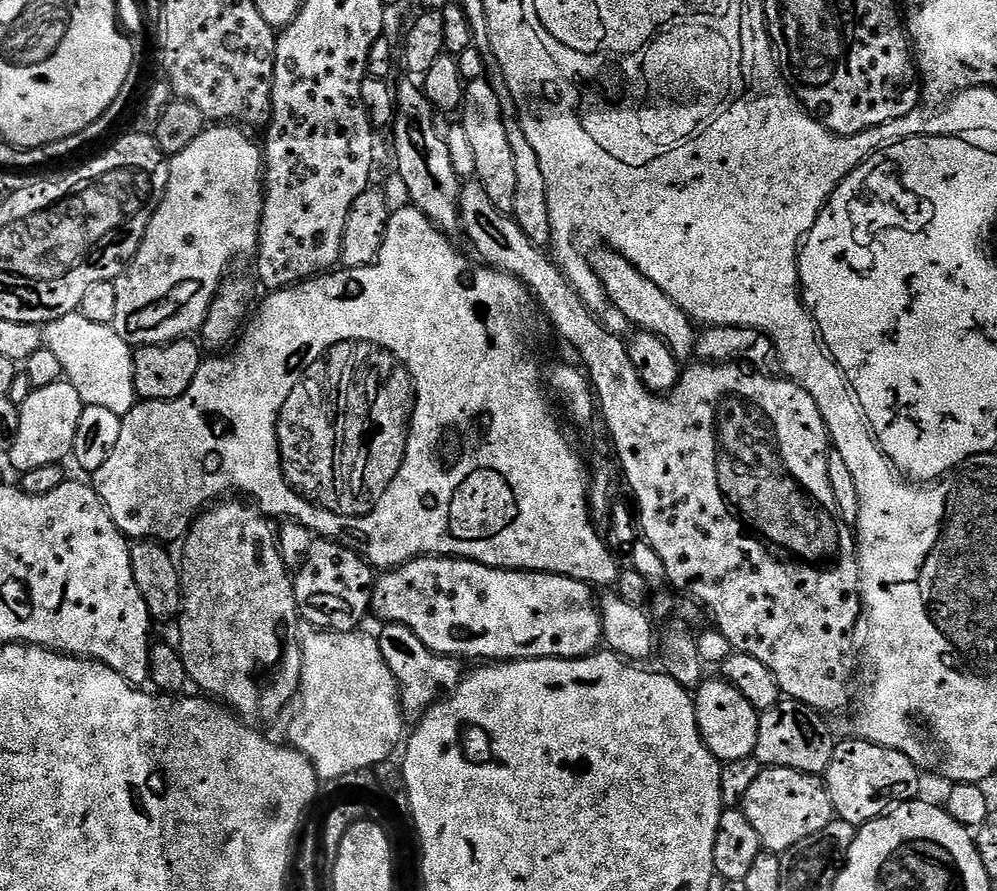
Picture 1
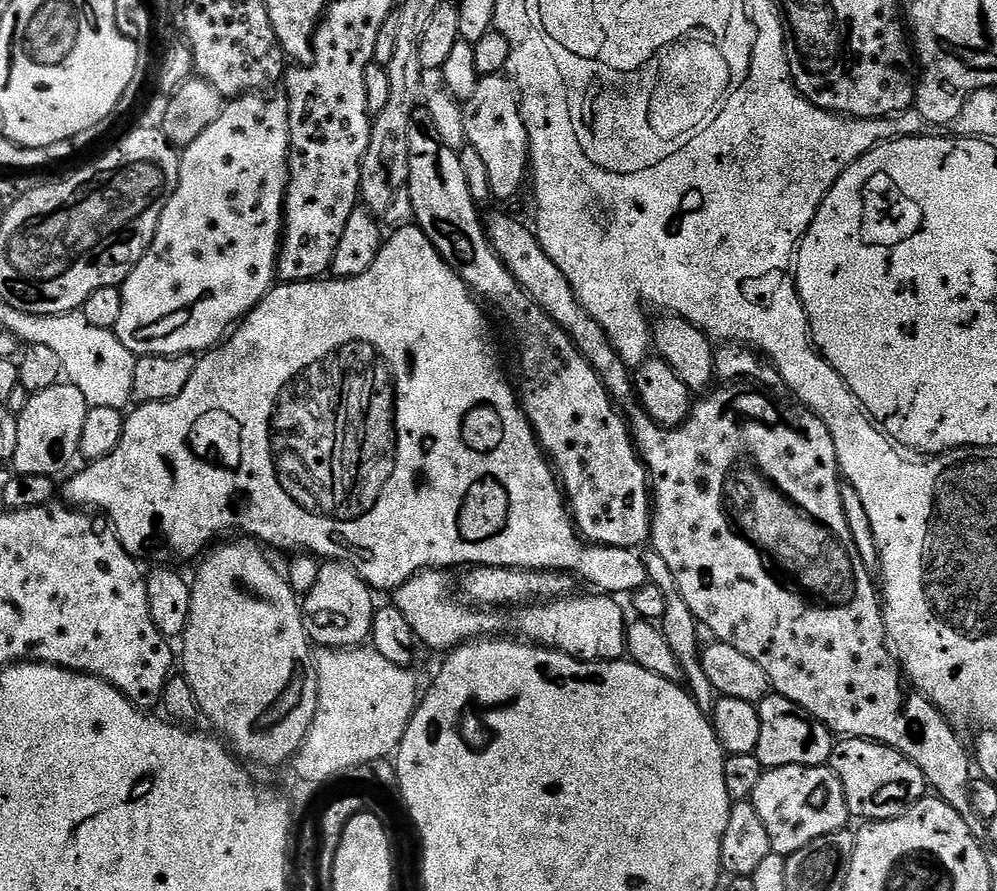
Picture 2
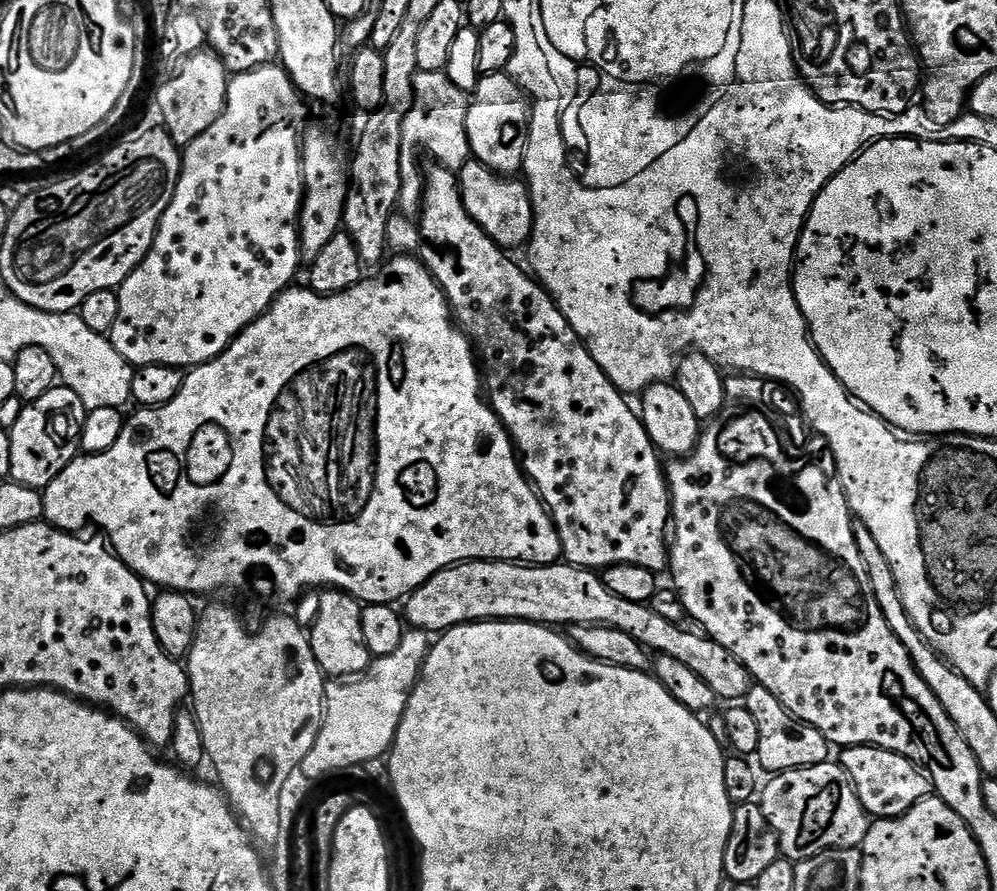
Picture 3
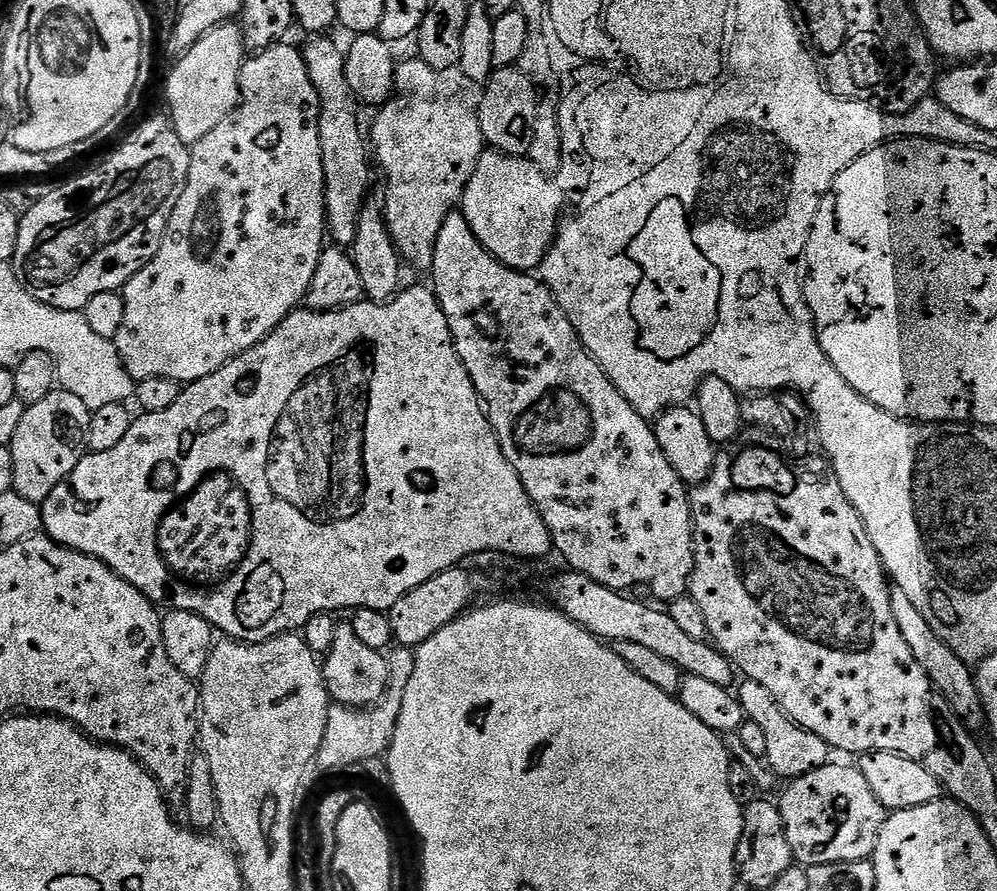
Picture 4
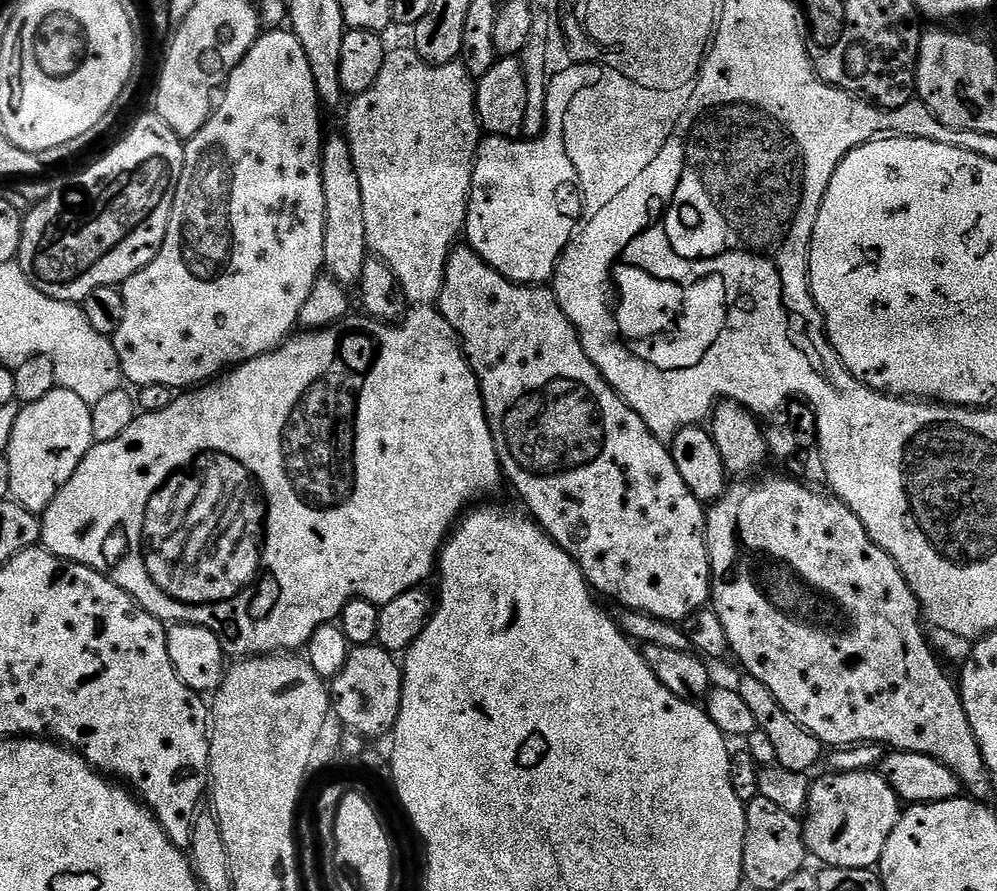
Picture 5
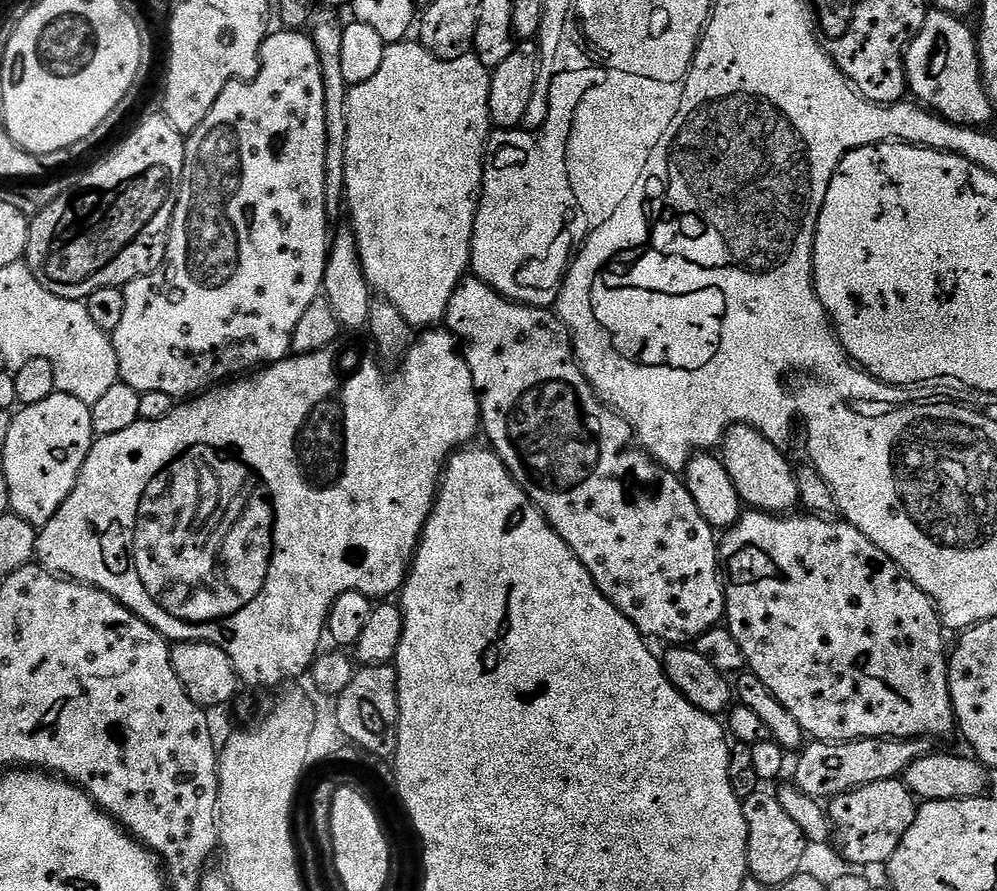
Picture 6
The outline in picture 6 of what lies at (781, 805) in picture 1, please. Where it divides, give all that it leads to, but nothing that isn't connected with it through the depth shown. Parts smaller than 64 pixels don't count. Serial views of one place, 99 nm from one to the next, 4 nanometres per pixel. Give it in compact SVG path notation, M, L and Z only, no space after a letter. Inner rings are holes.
M903 779L883 780L867 784L853 792L843 792L841 796L831 797L826 811L831 820L831 831L834 833L834 840L839 845L838 851L851 863L884 863L898 850L898 842L906 834L906 830L914 822L918 801L908 787L904 785Z

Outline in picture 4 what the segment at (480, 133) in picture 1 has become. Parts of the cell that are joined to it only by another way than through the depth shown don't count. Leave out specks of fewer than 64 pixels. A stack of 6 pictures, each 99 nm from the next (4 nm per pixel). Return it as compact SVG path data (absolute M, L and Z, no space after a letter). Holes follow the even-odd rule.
M513 66L496 68L482 89L480 120L485 145L506 156L527 157L536 140L537 85L518 67Z

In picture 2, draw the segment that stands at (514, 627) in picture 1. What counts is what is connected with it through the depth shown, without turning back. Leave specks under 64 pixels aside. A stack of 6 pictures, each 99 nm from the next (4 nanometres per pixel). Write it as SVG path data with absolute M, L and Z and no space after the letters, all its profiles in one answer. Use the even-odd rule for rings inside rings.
M444 570L417 572L401 588L395 589L394 607L402 618L406 618L413 637L439 654L447 654L470 640L492 638L503 633L500 632L504 628L504 620L500 617L503 615L496 610L473 610L465 606L454 595L454 584L448 581L448 576L449 573ZM573 594L558 600L536 602L531 606L521 607L517 611L520 613L516 616L516 624L520 627L521 632L519 635L529 644L535 644L541 648L551 648L553 652L561 652L567 656L573 656L576 660L582 660L586 664L601 664L604 660L621 659L628 647L624 612L612 601L615 599L611 595L591 595L579 596L579 594Z

